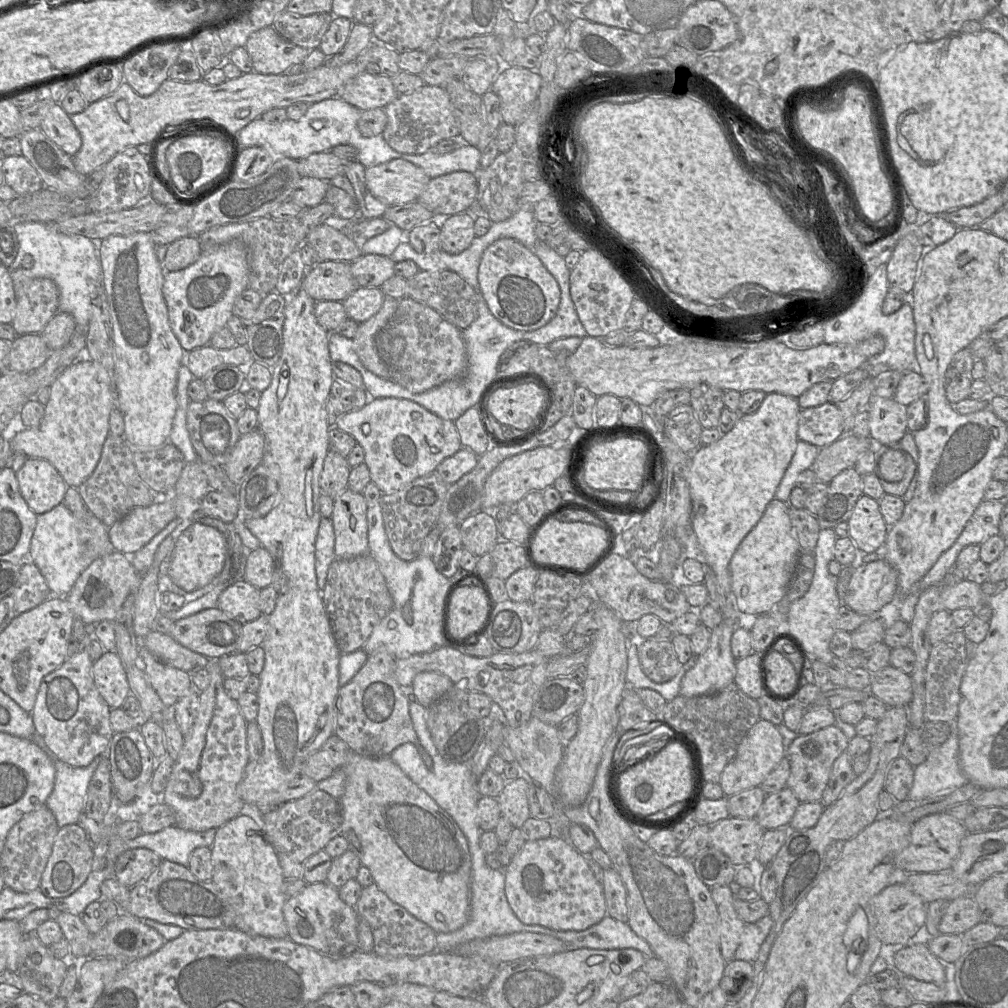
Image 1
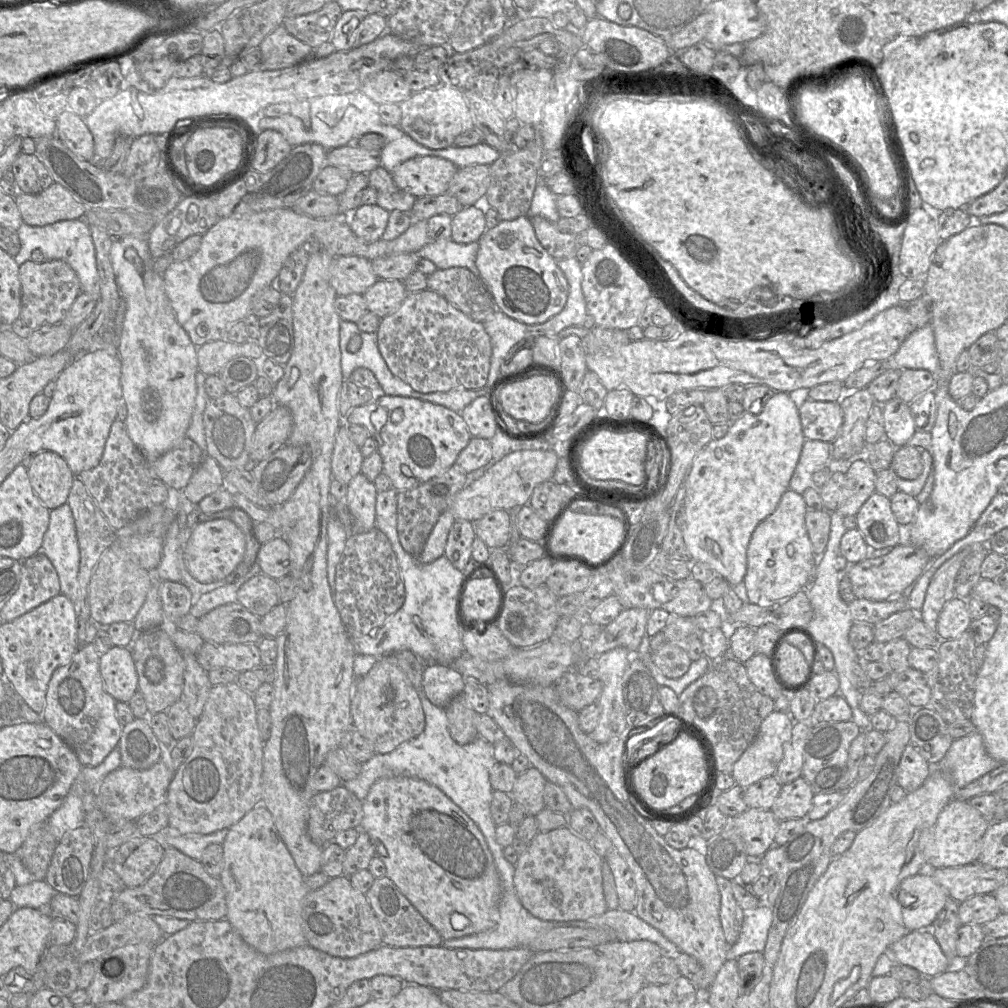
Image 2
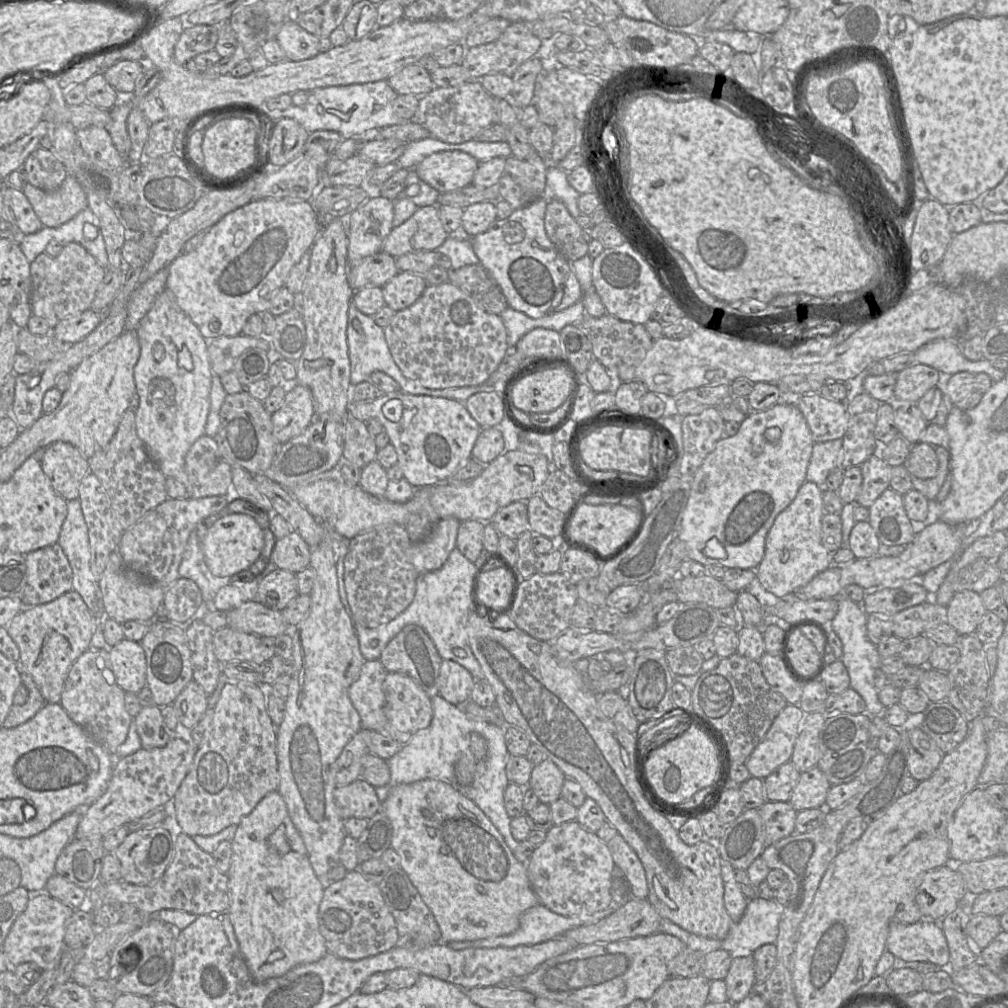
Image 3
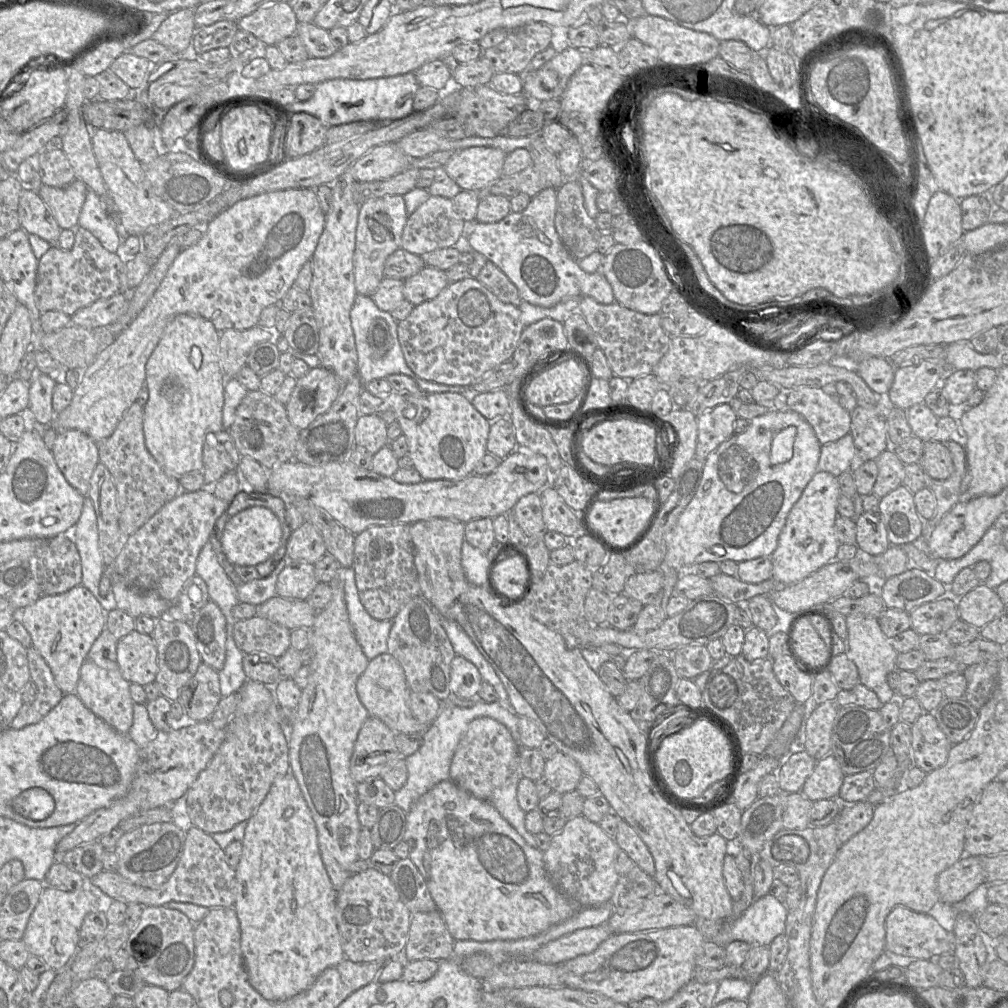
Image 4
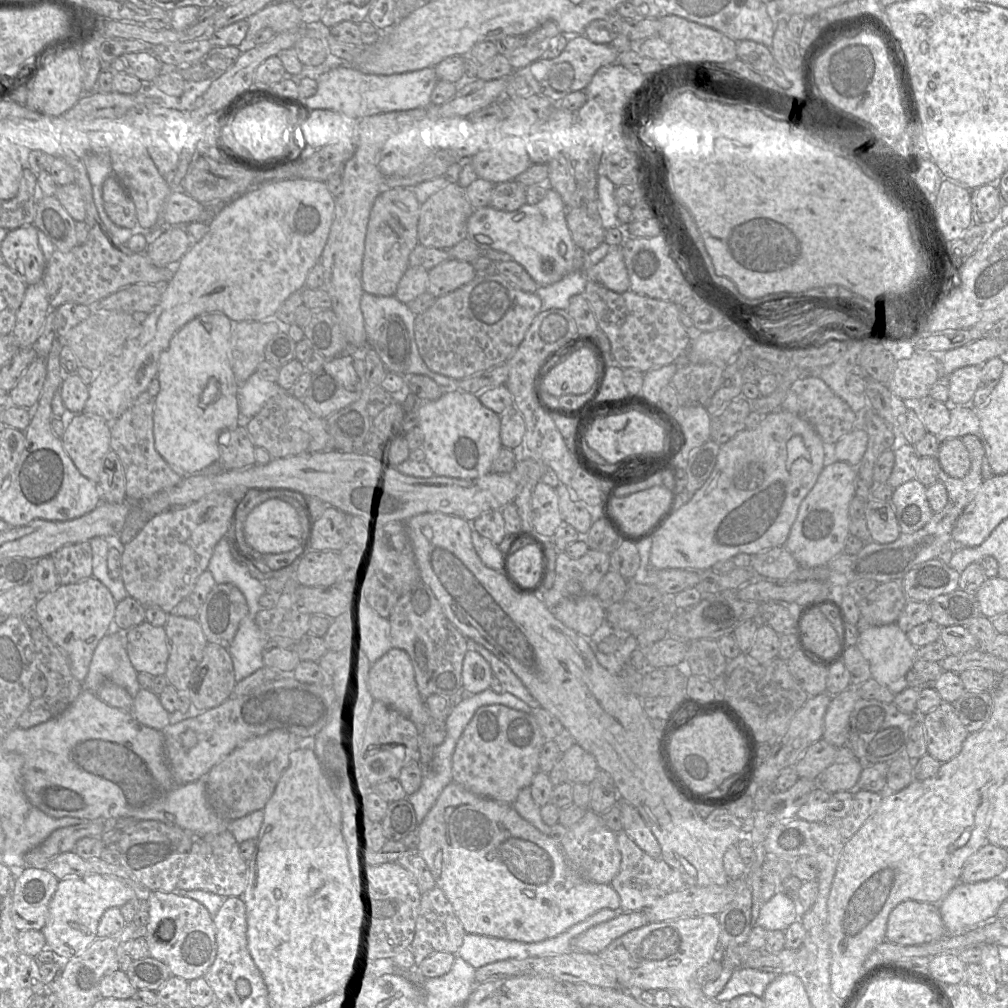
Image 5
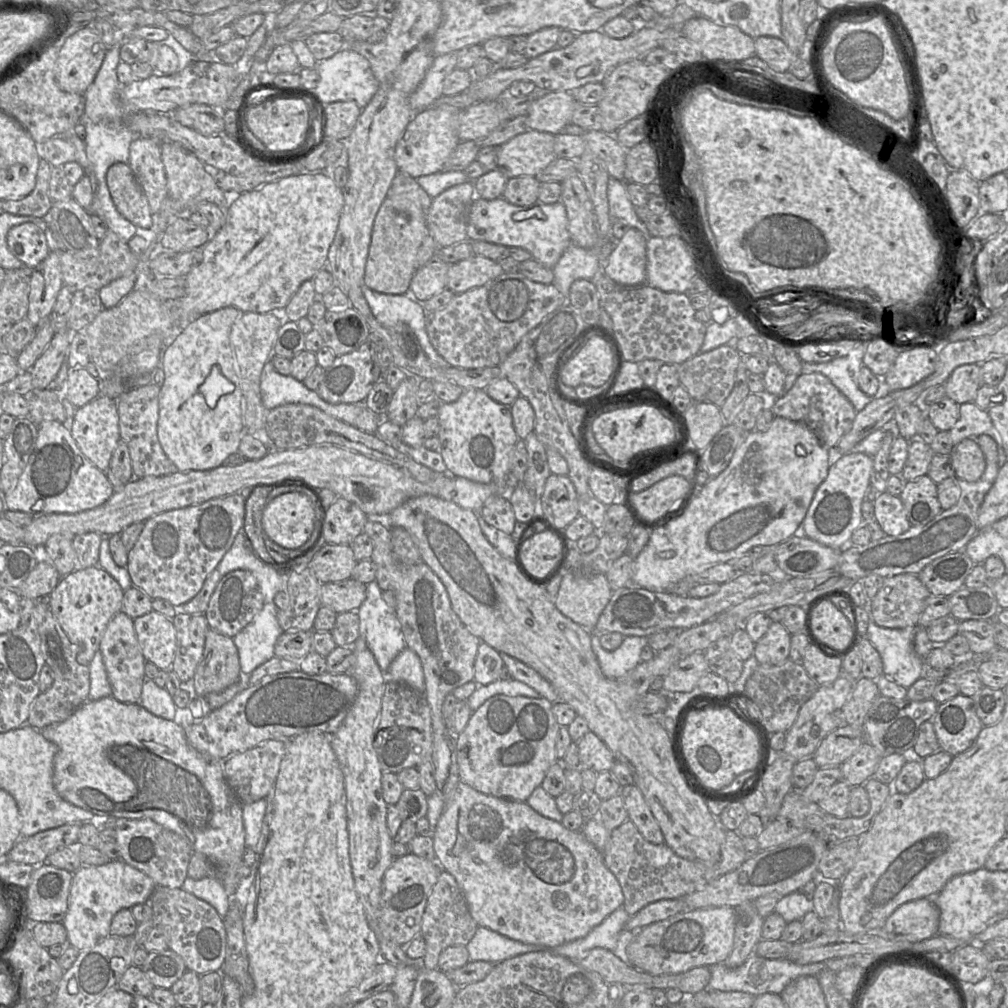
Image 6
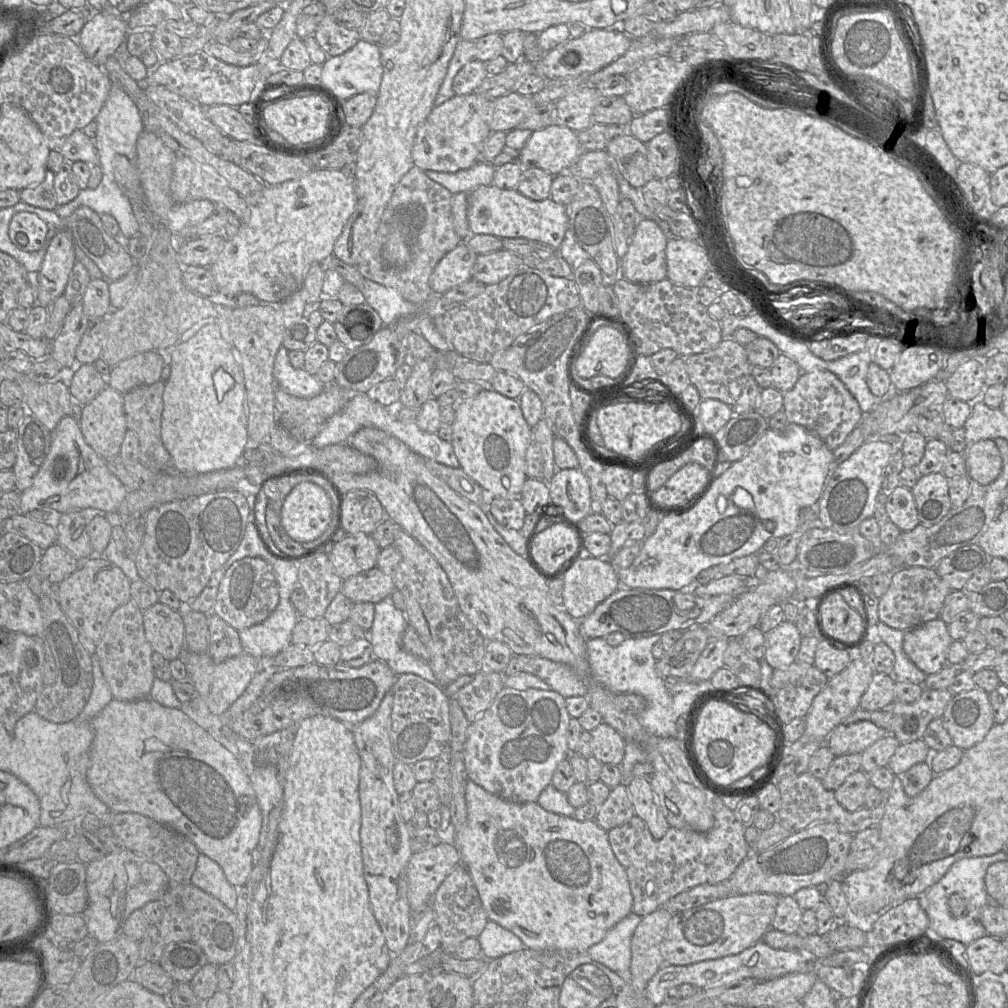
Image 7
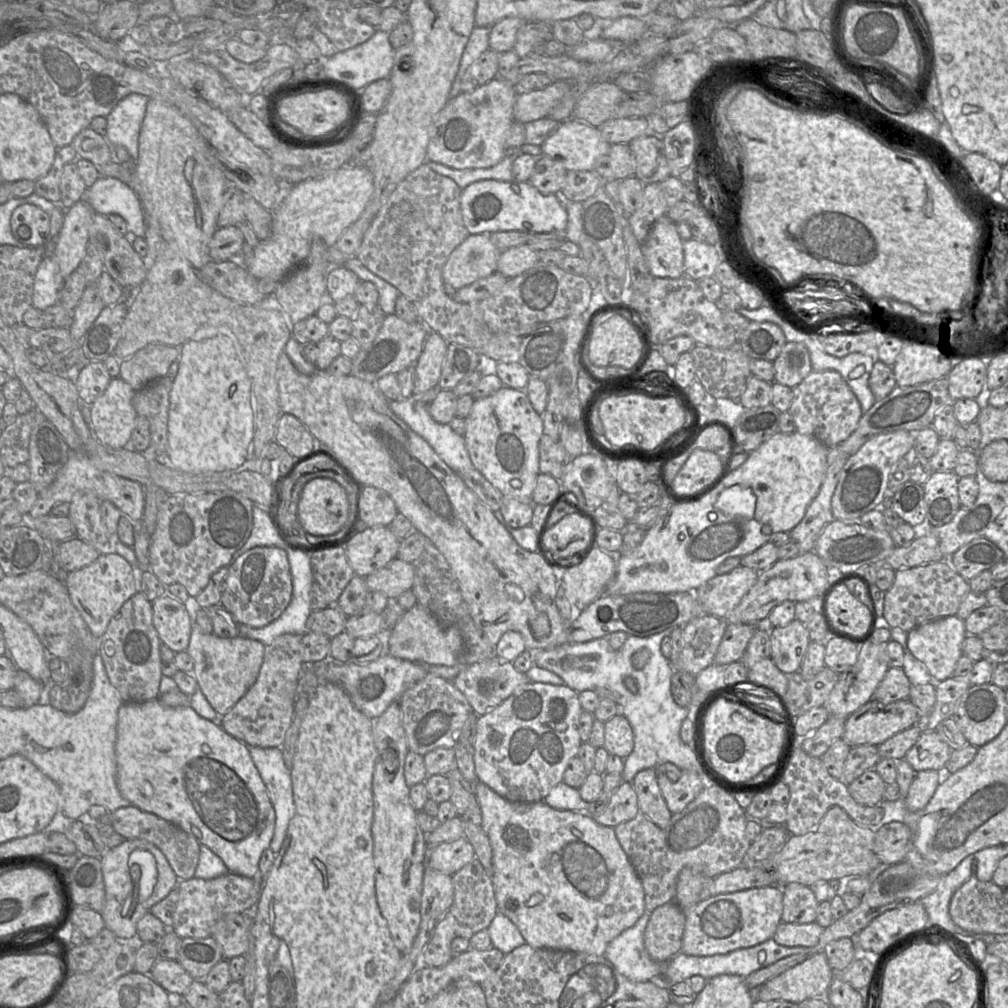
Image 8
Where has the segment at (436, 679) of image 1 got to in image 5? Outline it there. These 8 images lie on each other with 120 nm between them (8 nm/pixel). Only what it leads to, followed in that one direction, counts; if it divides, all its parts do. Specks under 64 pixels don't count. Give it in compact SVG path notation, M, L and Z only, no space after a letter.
M468 651L463 660L462 683L467 693L477 694L490 687L494 678L489 663L476 651Z

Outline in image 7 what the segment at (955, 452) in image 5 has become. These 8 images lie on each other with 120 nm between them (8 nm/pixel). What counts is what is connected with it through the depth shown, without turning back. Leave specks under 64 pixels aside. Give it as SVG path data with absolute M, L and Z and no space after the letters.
M994 440L970 443L963 456L967 476L982 485L995 481L1002 471L1002 457Z

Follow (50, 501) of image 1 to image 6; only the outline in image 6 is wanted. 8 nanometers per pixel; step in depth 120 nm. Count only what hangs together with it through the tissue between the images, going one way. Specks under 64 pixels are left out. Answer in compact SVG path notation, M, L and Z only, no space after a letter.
M99 395L78 408L70 432L80 451L99 470L107 472L120 440L116 399Z

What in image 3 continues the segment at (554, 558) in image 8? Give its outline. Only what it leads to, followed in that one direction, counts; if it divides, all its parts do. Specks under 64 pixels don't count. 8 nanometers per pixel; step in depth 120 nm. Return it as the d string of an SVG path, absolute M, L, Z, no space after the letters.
M501 566L479 573L474 583L473 598L475 605L490 611L505 607L513 583L512 573Z

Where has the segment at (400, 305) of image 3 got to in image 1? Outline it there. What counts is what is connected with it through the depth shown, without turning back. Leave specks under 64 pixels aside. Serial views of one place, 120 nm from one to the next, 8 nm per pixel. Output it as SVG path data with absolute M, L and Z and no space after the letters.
M359 287L342 303L348 318L361 324L381 309L384 299L380 287Z

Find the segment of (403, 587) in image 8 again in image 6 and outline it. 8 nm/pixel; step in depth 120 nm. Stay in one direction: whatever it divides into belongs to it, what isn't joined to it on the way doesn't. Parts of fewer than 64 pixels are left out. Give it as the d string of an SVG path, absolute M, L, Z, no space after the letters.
M347 579L340 582L322 584L321 604L337 614L357 611L366 598L366 585Z

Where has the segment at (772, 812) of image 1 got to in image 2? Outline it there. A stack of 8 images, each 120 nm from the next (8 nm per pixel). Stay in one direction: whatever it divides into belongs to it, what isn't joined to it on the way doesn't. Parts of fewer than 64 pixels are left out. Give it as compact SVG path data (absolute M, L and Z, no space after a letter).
M802 777L782 785L770 810L780 820L806 818L815 796L809 783Z

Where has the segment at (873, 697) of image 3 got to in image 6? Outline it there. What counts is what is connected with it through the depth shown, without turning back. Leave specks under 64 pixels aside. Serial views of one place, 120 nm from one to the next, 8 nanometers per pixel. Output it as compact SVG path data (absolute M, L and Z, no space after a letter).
M870 620L866 632L881 656L883 674L905 688L921 677L924 663L913 649L917 627L885 628Z

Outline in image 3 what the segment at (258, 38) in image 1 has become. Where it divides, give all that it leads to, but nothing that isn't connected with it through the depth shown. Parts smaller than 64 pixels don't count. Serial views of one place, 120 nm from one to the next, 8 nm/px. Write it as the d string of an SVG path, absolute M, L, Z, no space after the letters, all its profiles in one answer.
M285 20L275 37L291 61L301 61L319 54L319 38L299 26L296 22Z

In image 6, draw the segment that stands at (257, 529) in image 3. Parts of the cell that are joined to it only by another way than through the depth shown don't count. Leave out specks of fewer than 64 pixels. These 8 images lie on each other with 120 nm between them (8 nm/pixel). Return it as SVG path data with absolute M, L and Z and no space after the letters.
M293 489L275 497L264 509L264 534L277 545L294 550L304 545L315 528L313 500L306 490Z

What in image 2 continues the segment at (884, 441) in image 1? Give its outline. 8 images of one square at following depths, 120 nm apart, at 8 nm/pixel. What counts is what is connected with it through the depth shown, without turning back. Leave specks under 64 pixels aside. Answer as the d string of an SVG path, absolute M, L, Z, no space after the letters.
M893 397L881 405L885 422L885 438L895 447L906 445L917 431L909 404Z

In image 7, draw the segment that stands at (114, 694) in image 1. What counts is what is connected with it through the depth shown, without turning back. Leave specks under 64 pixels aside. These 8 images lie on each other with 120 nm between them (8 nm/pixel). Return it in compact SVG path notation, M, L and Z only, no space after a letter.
M157 602L143 611L143 626L146 639L154 652L161 654L168 662L180 657L184 649L185 627L179 611Z

